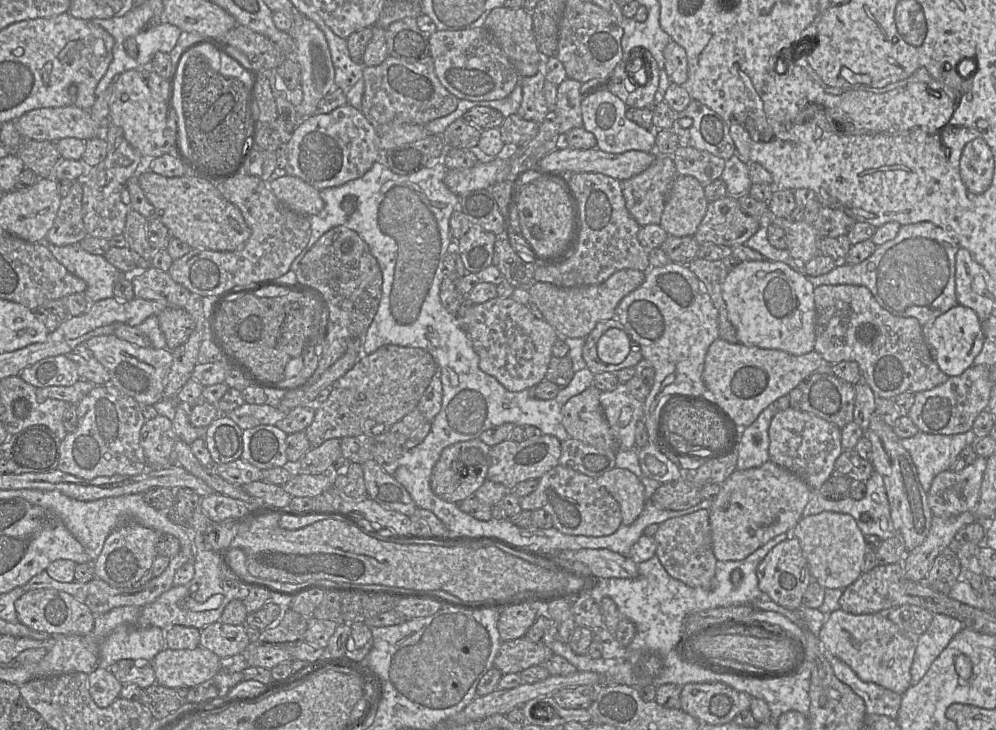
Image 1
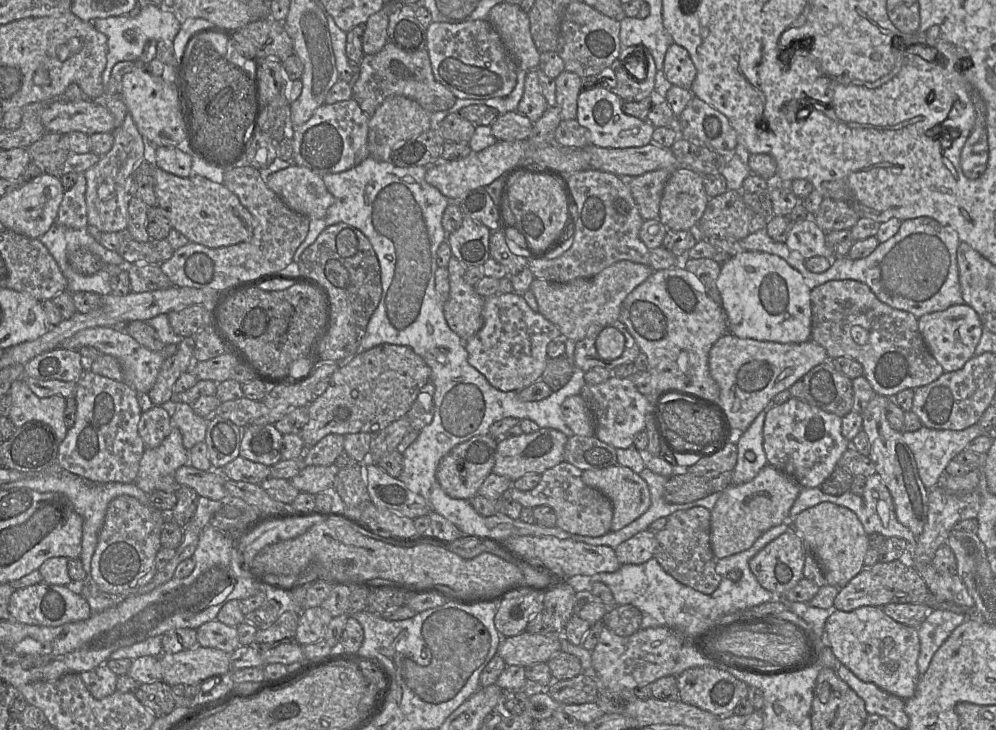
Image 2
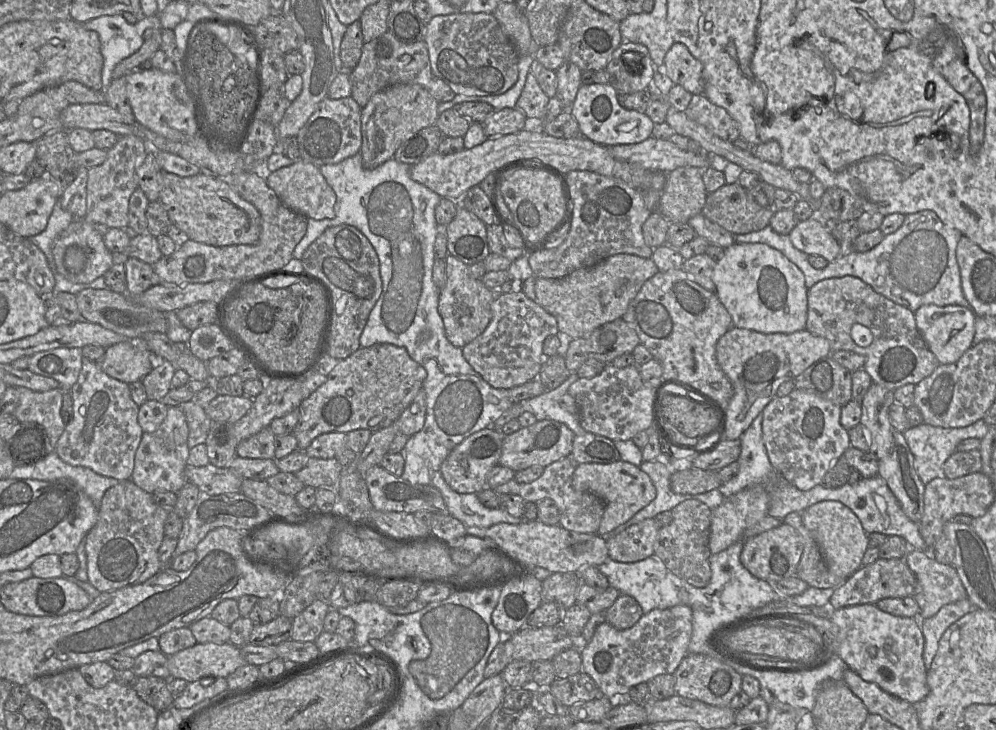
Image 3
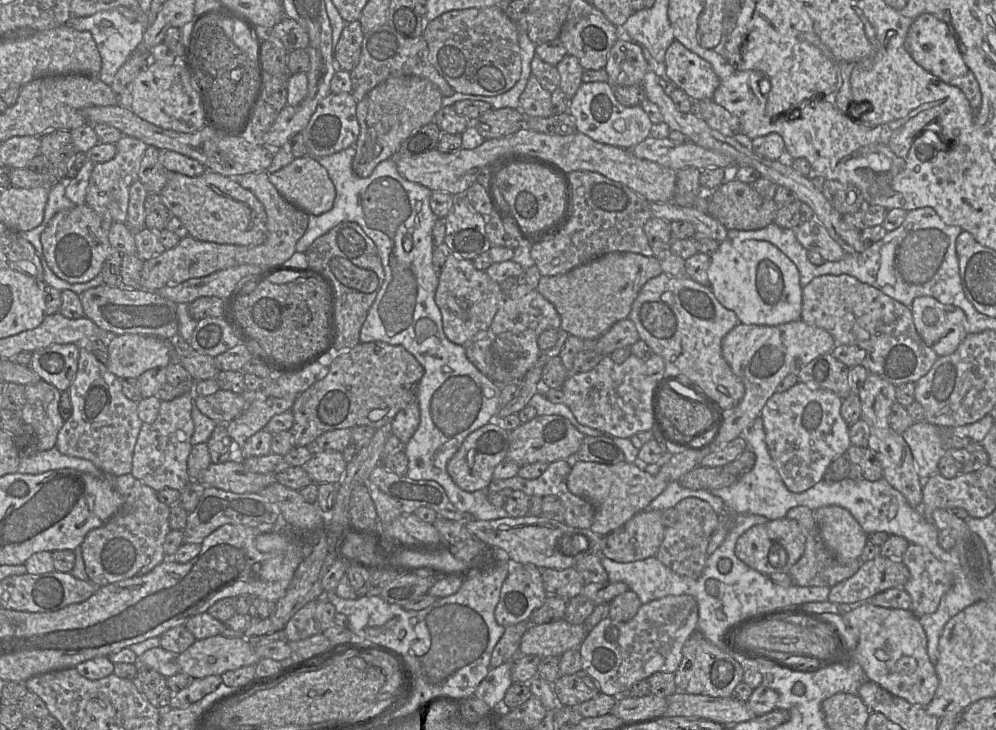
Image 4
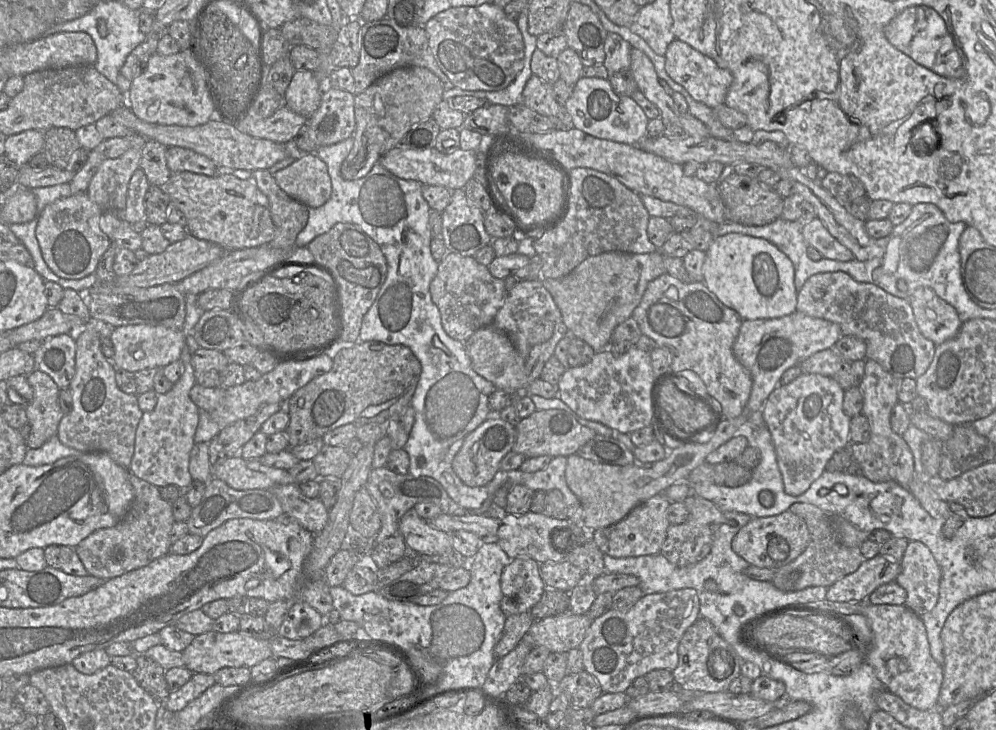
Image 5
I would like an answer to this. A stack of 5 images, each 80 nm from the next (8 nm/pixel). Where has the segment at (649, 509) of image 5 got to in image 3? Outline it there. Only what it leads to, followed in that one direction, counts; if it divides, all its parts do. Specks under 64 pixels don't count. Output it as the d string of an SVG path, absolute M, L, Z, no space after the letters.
M648 518L608 538L606 546L609 558L632 563L654 555L659 529L656 520Z

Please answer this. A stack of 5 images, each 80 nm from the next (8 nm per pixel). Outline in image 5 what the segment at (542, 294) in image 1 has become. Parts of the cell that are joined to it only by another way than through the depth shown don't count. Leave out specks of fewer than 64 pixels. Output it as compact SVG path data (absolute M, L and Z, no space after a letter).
M659 250L643 254L605 252L588 257L564 277L540 280L560 310L568 333L598 352L608 347L615 327L632 315L648 283L665 273Z

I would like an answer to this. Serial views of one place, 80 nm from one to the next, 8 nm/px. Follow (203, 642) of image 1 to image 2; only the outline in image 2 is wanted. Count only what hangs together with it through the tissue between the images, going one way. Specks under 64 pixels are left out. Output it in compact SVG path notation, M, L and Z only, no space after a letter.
M216 619L202 624L196 633L198 645L202 647L220 649L231 654L241 646L236 627Z

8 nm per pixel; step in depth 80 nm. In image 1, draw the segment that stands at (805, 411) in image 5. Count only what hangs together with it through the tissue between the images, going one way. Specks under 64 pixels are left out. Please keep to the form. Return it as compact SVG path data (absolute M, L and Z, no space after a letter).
M792 407L778 411L768 428L769 460L801 477L813 490L835 471L835 461L844 451L841 429L835 424Z

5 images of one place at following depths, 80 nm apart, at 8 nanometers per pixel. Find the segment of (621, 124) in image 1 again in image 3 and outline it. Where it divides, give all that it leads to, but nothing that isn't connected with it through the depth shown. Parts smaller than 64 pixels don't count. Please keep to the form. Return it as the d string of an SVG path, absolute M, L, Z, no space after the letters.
M582 84L570 112L586 138L603 145L614 146L640 143L652 136L654 122L644 113L621 106L619 94L610 84Z

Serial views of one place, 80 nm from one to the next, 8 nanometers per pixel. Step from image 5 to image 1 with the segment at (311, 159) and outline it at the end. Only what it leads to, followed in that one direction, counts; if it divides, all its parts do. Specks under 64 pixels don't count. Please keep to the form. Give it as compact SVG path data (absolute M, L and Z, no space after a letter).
M287 174L268 180L268 186L282 204L298 214L315 215L324 207L320 191L299 177Z

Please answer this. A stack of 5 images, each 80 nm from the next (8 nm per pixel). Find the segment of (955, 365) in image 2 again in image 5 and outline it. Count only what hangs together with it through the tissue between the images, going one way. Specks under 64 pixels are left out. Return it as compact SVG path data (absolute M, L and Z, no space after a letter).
M920 287L910 296L915 321L921 334L936 346L957 335L962 322L956 309L933 289Z

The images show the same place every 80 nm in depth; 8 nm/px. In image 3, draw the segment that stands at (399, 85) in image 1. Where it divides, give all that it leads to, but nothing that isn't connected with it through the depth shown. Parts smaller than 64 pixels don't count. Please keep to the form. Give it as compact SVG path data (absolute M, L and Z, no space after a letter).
M389 31L363 44L361 57L352 69L349 79L351 96L361 108L375 93L396 84L419 84L439 103L450 101L456 95L448 84L433 74L425 40L405 44Z

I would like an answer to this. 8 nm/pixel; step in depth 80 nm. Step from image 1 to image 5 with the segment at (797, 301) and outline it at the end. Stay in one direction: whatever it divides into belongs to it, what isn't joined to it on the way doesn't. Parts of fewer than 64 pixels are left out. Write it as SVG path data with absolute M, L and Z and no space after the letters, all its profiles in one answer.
M738 233L716 237L706 252L702 272L708 289L743 320L780 318L796 311L793 263L766 239Z

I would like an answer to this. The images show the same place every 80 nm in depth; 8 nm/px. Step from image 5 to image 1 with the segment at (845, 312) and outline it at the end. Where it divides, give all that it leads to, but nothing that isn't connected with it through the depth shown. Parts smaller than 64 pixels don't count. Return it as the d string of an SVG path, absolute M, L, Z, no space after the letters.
M839 284L839 285L821 285L814 289L814 304L815 304L815 346L814 350L829 364L836 364L842 361L853 361L859 366L861 372L861 381L866 383L878 398L894 399L897 395L903 392L918 393L921 391L931 390L943 384L949 378L939 368L932 352L925 341L922 334L922 327L919 321L913 317L898 317L894 316L876 301L872 293L865 286Z

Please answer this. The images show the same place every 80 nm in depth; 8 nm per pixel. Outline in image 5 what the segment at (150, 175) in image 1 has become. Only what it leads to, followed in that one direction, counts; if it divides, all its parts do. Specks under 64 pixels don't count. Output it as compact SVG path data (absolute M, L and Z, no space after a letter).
M181 171L174 172L171 174L169 181L165 186L165 190L170 197L171 205L177 207L184 214L187 220L188 234L191 234L192 236L201 240L213 242L219 245L225 251L232 251L265 245L272 241L275 236L275 226L271 218L268 198L259 190L254 181L252 181L250 178L239 178L238 176L234 175L232 171L219 171L214 176L207 176L188 171Z

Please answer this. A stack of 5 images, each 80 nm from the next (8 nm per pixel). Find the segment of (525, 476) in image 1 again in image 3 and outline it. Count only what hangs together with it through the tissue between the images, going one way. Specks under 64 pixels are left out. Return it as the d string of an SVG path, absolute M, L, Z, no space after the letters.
M537 420L533 425L521 427L504 437L499 464L514 472L531 466L542 466L570 457L575 434L565 424L554 420Z

